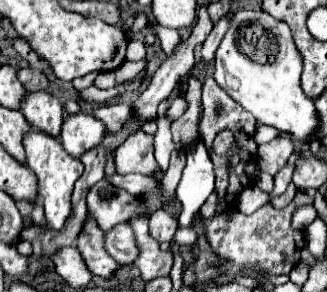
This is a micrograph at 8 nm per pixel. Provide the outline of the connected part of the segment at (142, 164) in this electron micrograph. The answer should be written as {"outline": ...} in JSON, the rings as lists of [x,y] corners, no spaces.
{"outline":[[[138,130],[124,140],[114,152],[116,172],[118,174],[154,174],[158,162],[154,158],[154,136]]]}

